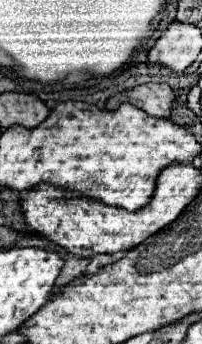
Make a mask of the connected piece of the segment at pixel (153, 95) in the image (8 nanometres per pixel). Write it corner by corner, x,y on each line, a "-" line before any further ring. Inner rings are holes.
144,83
110,97
106,101
106,109
116,109
124,101
140,107
152,117
170,117
174,91
168,83

